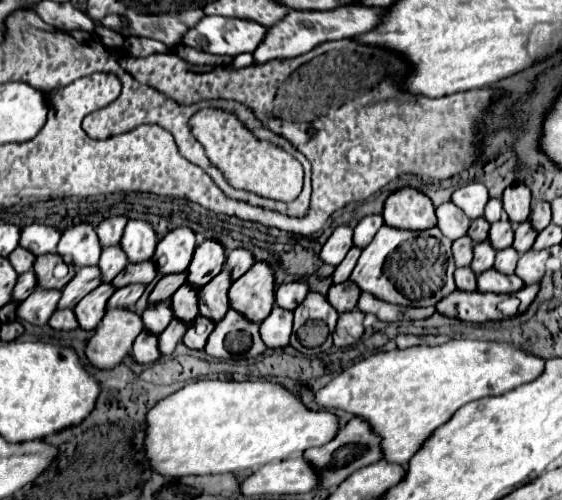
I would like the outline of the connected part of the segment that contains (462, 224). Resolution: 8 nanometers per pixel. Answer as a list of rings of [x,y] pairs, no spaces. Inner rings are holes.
[[[445,202],[437,208],[437,228],[441,230],[443,236],[447,236],[449,240],[457,240],[461,236],[465,236],[471,220],[467,220],[467,216],[463,216],[463,212],[459,212],[459,208],[455,208],[455,204]]]

